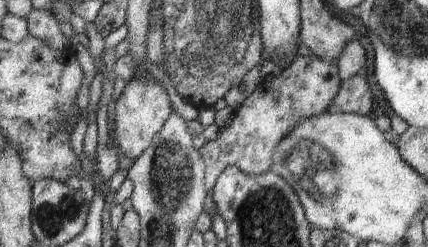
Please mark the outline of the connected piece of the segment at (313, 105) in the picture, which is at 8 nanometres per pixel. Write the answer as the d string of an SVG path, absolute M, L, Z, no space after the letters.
M316 55L298 56L275 77L265 78L244 103L235 109L230 126L221 128L220 138L205 142L198 152L205 164L205 187L208 193L204 210L217 214L212 192L220 173L236 165L243 173L259 175L272 166L274 147L293 129L300 119L321 115L339 91L339 60L321 59Z

